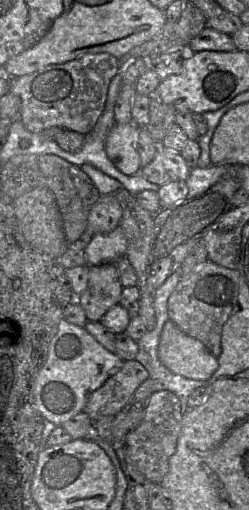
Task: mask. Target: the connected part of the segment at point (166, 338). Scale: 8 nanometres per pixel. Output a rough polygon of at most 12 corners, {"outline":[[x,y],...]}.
{"outline":[[170,320],[158,355],[173,374],[203,382],[218,358]]}

